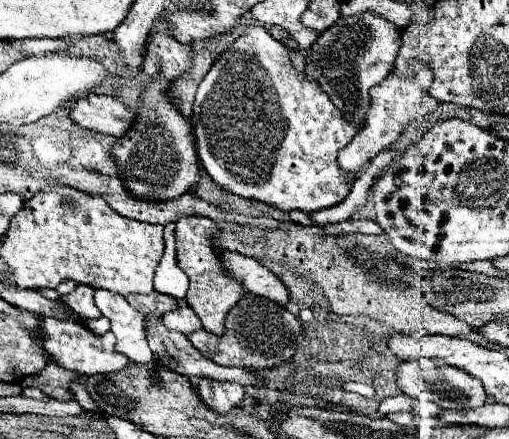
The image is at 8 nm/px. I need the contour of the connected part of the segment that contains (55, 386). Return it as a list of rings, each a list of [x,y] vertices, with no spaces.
[[[49,360],[47,366],[39,374],[23,378],[21,386],[35,386],[41,392],[45,392],[47,396],[55,398],[55,400],[71,400],[69,382],[75,376],[77,376],[75,372],[69,372],[69,370],[61,368],[61,366],[57,366],[53,360]]]

